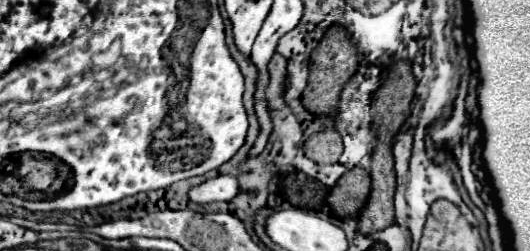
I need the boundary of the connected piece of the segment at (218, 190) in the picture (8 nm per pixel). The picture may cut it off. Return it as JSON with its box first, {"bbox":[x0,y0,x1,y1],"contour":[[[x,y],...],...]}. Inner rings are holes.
{"bbox":[190,175,238,203],"contour":[[[218,175],[216,179],[204,181],[202,185],[190,191],[194,203],[212,203],[212,201],[230,201],[238,195],[238,181],[232,175]]]}

